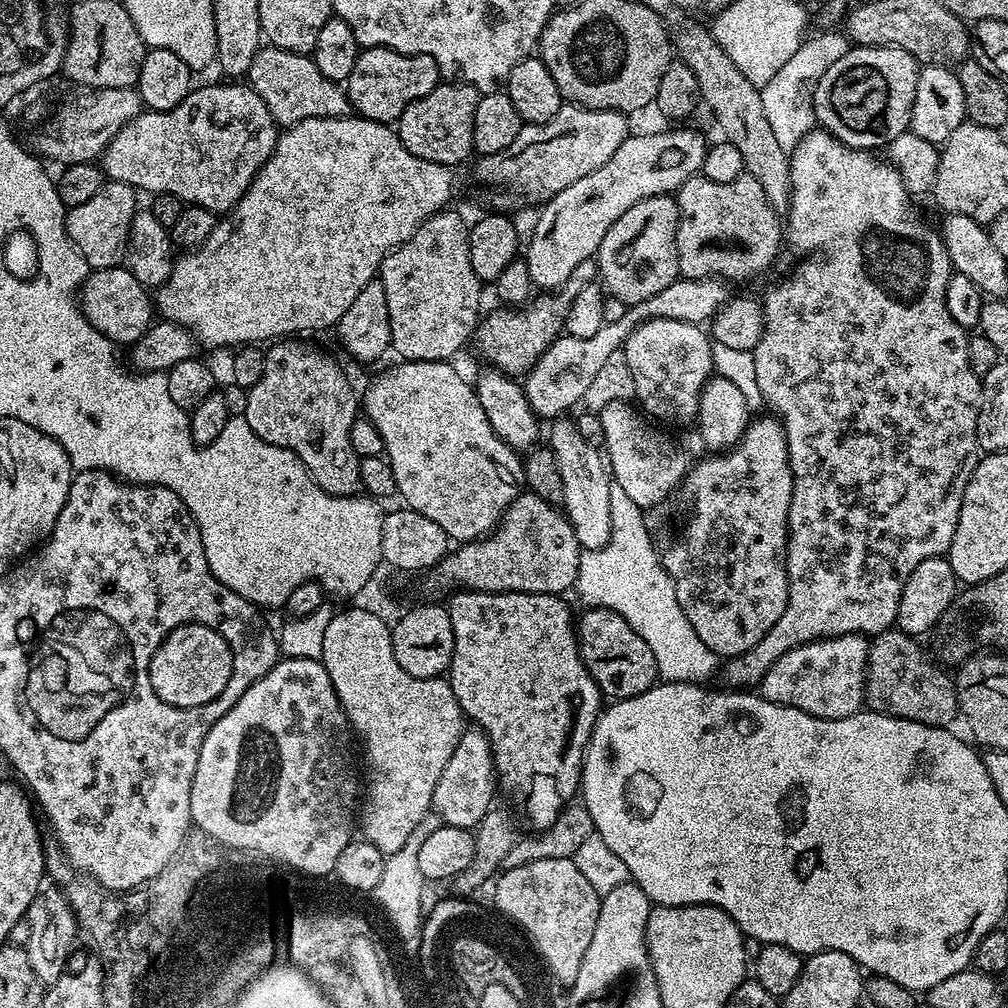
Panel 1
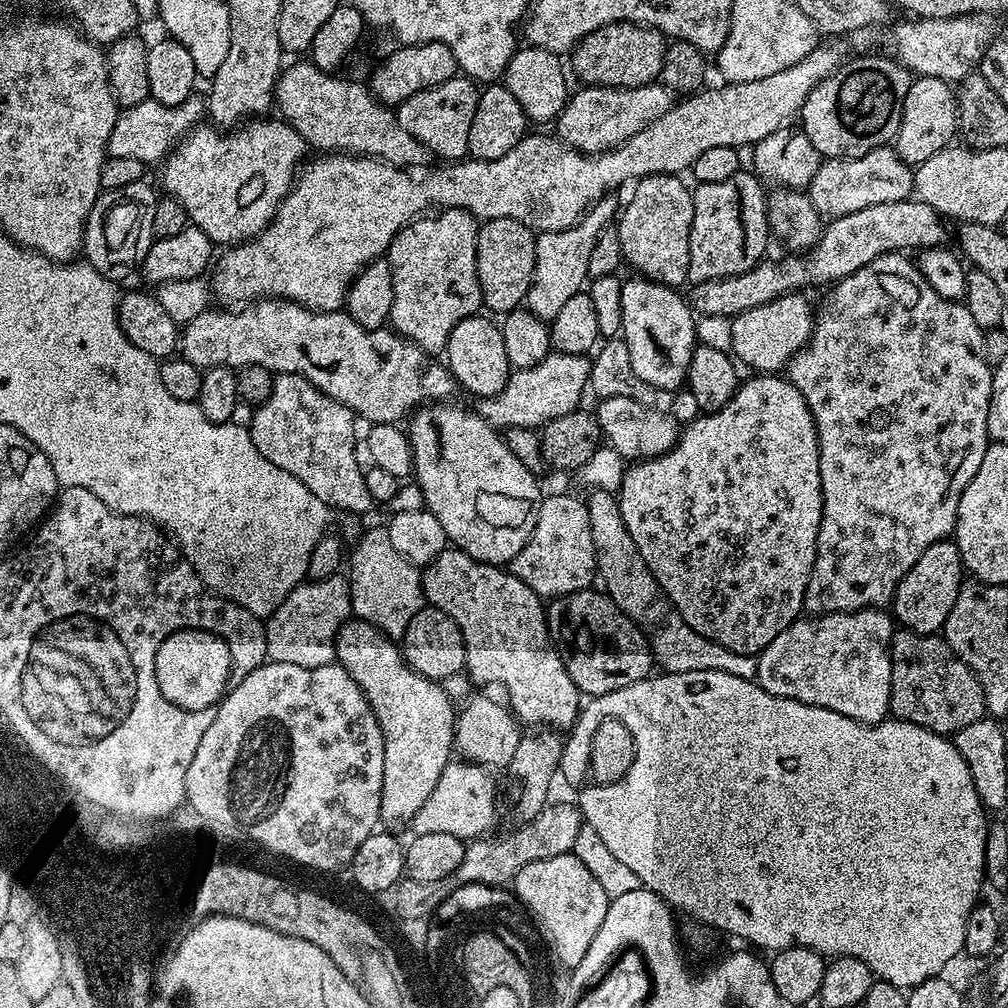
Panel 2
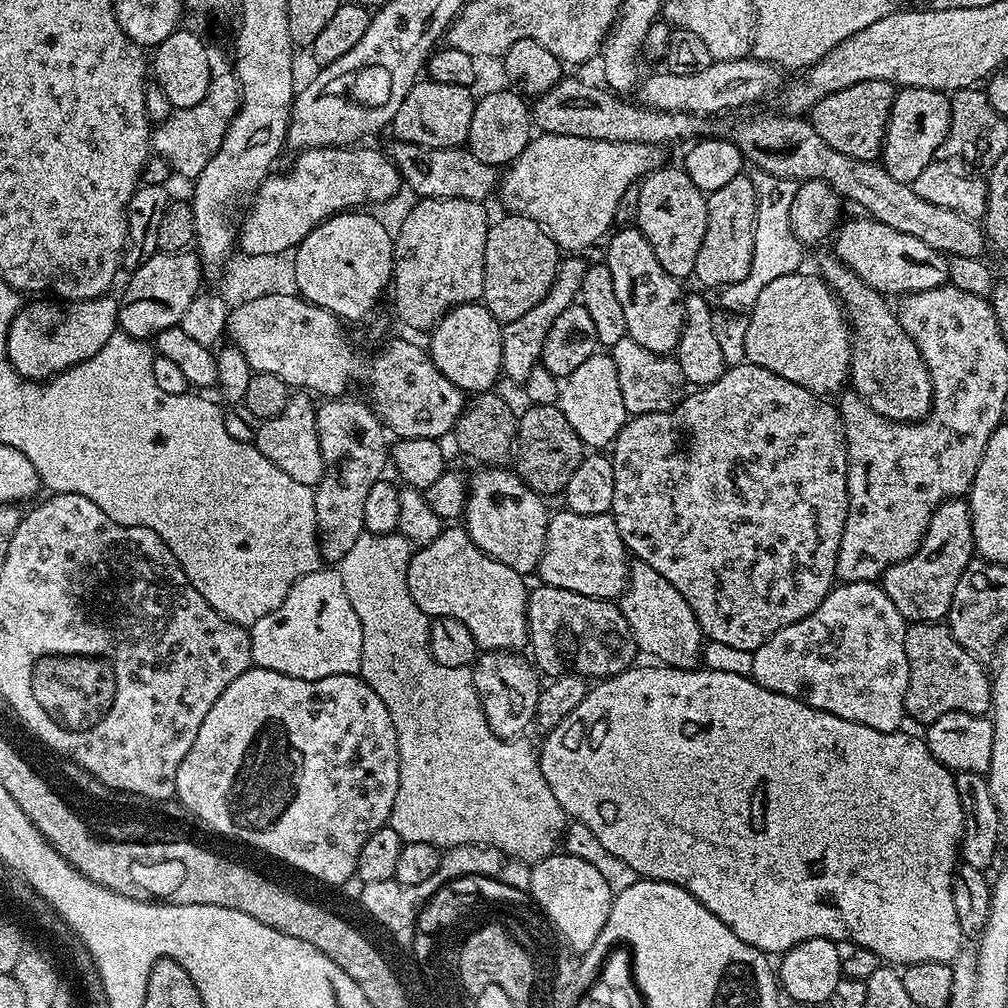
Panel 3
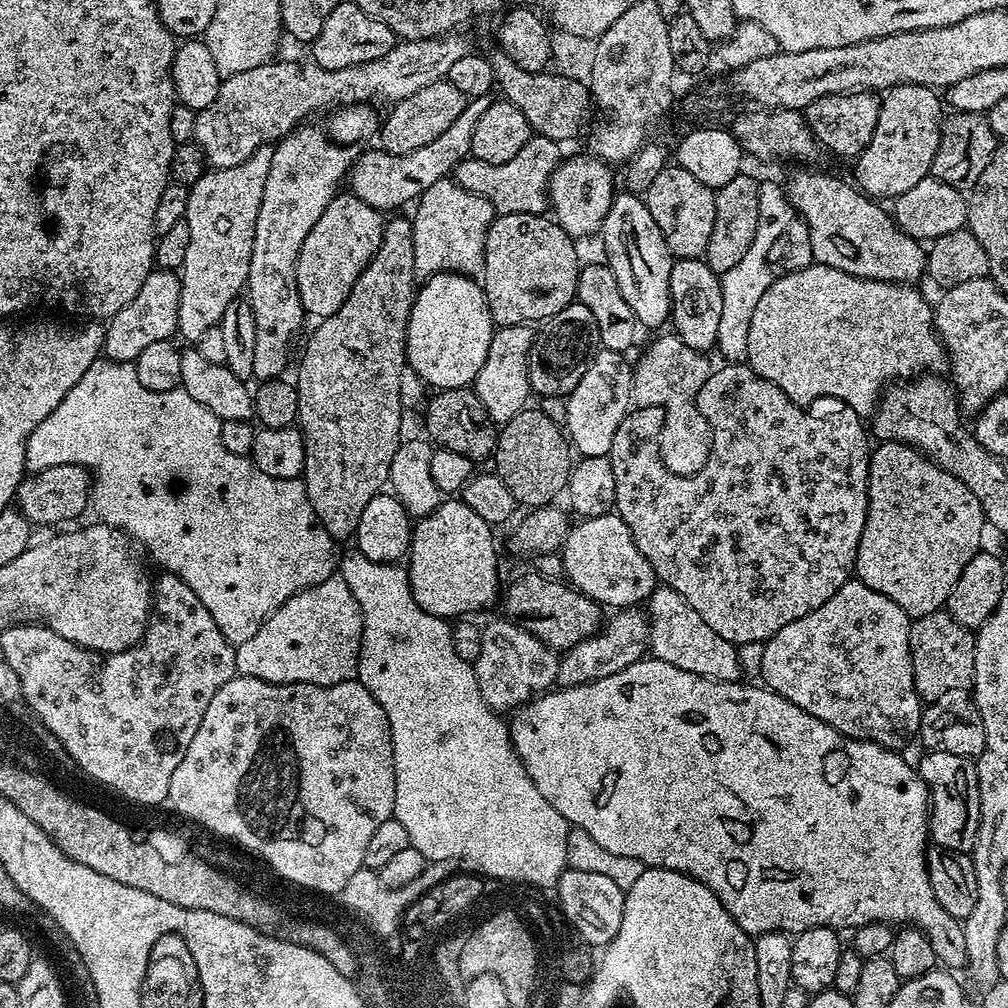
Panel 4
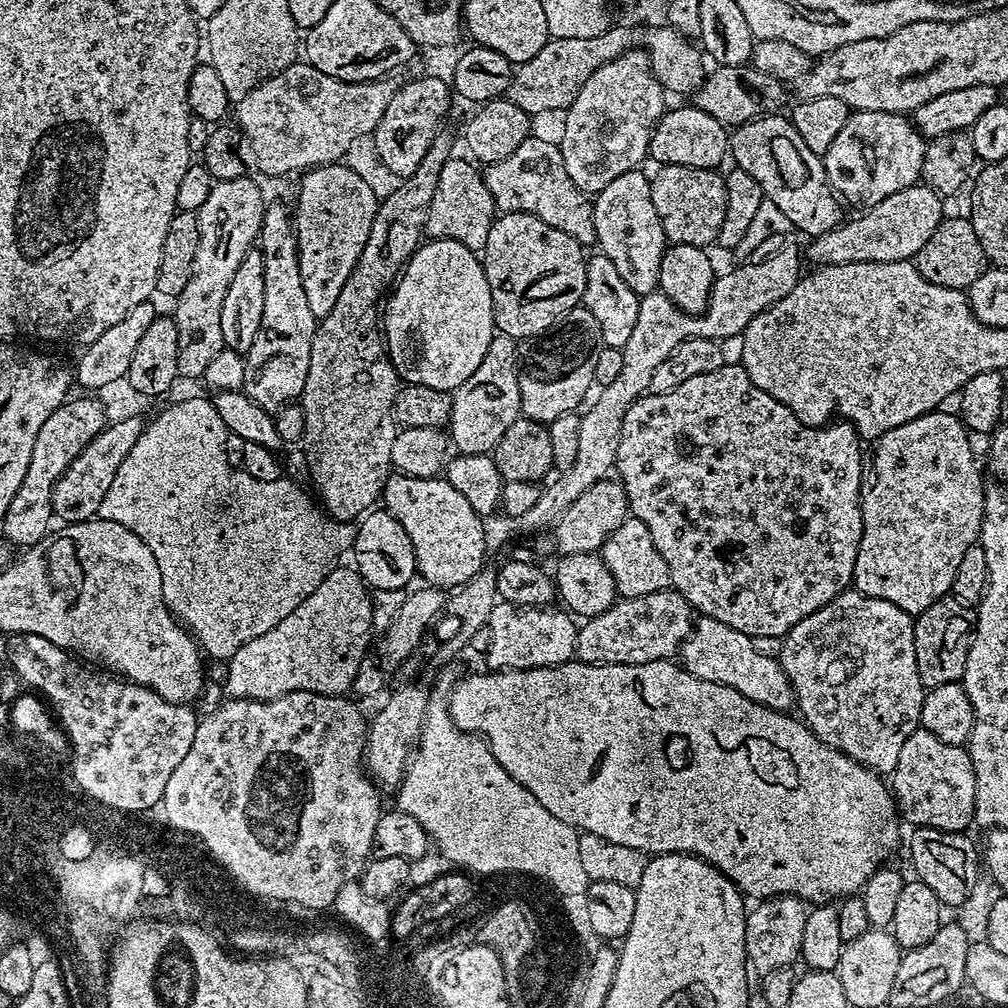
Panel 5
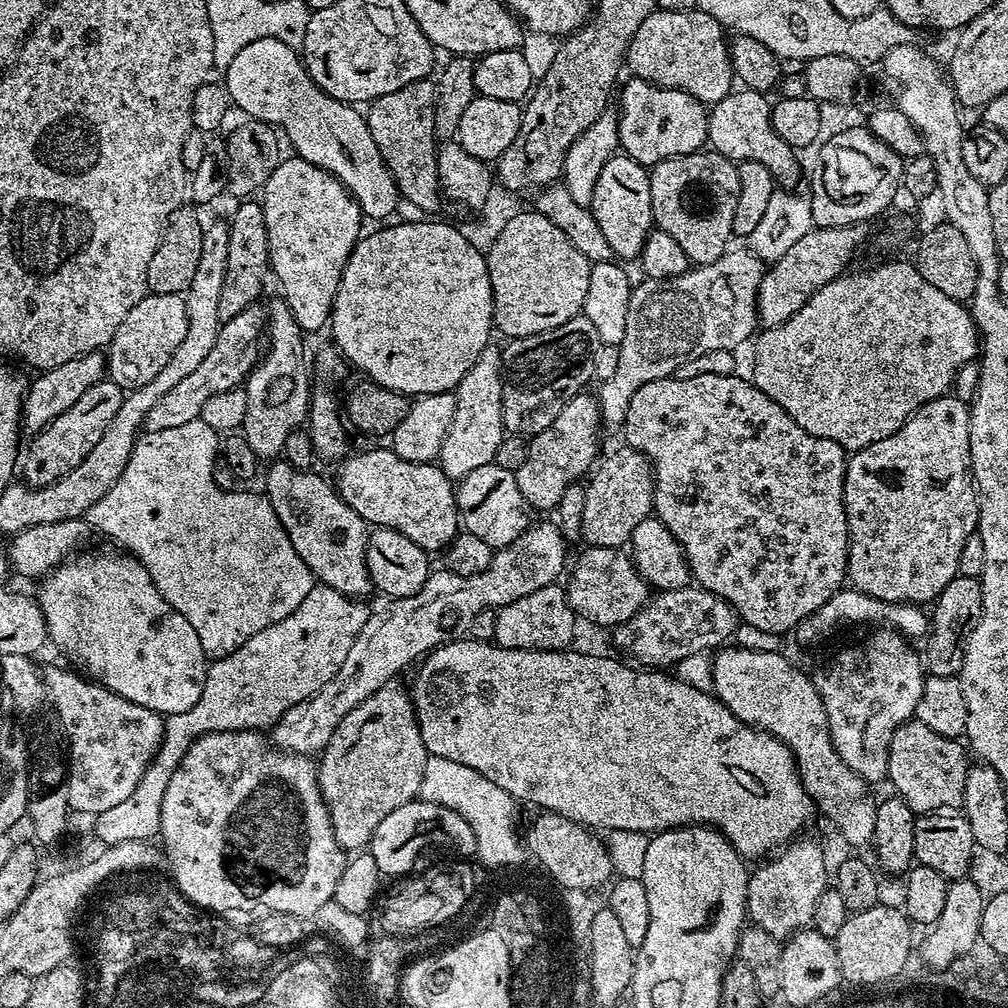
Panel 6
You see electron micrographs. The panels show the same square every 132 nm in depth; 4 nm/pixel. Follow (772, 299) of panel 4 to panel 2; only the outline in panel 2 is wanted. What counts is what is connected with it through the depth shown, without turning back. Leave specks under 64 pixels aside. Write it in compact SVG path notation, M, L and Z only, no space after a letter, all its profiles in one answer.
M799 291L787 292L754 310L731 317L732 351L736 360L744 362L751 370L760 374L776 374L787 365L795 352L807 344L812 336L814 308Z

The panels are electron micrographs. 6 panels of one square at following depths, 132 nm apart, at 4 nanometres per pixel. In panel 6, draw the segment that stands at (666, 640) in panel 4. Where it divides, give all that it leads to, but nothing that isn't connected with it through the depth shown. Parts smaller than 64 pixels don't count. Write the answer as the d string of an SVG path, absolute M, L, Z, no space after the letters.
M724 646L711 657L712 686L711 691L717 700L737 716L743 724L751 724L761 732L769 732L777 736L792 751L796 760L796 771L808 795L812 797L815 807L844 835L848 844L871 845L874 834L874 818L877 801L872 800L869 785L842 758L838 758L838 750L834 750L830 738L830 726L826 722L826 708L822 706L822 698L814 686L811 675L800 668L795 668L784 656L776 652L759 652L756 648L732 648Z

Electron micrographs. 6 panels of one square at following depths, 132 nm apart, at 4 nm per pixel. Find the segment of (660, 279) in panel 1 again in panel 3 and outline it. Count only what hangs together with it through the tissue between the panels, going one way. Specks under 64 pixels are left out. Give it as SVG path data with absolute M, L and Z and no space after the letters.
M661 166L649 172L639 183L641 194L634 224L650 242L658 262L662 262L662 270L684 282L687 276L695 273L698 250L702 250L702 238L706 238L708 198L705 192L694 186L694 182L690 182L683 167L668 167Z

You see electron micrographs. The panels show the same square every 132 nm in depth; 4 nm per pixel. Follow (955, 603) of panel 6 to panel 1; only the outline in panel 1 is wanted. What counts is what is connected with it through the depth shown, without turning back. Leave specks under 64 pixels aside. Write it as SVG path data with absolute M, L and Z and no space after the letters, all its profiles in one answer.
M889 630L886 632L878 632L875 636L871 637L870 643L868 645L868 671L864 673L864 704L867 705L871 711L880 712L884 716L897 716L903 720L913 720L919 724L925 724L931 728L943 728L945 726L951 725L952 719L957 719L958 716L958 705L956 703L956 682L951 675L948 676L943 667L931 655L928 656L919 648L917 641L906 635L904 632L899 630Z

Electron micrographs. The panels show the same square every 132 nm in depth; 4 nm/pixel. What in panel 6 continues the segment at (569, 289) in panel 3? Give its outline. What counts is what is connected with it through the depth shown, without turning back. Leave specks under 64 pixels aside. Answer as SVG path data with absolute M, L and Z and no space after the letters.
M488 343L482 354L478 354L474 366L466 370L462 382L456 385L454 391L454 422L450 422L450 430L442 442L438 463L448 477L459 478L470 474L470 470L478 470L478 466L493 463L506 437L502 418L504 358L501 349L495 348L495 343Z

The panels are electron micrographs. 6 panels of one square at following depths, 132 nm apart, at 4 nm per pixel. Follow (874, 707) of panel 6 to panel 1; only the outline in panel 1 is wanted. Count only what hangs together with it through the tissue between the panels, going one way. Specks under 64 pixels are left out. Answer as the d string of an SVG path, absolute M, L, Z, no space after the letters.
M846 634L845 636L827 636L824 640L815 640L798 646L782 654L782 658L778 658L778 662L774 662L770 670L766 670L758 686L758 694L770 702L790 706L794 710L802 710L818 718L827 720L850 718L861 711L864 704L864 673L868 671L868 645L869 641L865 637Z

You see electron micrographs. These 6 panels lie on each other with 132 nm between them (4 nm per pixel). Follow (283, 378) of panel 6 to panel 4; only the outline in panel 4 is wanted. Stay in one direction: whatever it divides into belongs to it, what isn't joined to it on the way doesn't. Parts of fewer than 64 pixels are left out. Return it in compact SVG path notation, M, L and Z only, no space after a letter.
M367 103L349 104L347 106L337 107L335 110L329 111L327 114L321 115L319 118L309 119L307 122L299 125L291 134L284 137L272 148L272 157L270 158L270 170L266 174L266 187L262 189L262 206L258 206L258 222L254 226L254 246L250 254L250 270L248 271L248 280L246 285L246 299L252 313L254 314L254 370L252 376L257 381L274 380L285 375L284 367L288 364L288 359L292 356L292 339L300 332L300 327L306 321L306 313L302 306L302 298L298 294L298 278L296 277L296 263L298 262L298 254L302 250L302 242L306 242L306 234L310 234L310 230L314 230L314 222L318 222L318 218L322 218L322 210L326 210L326 206L332 201L333 196L337 195L340 179L347 177L351 173L352 165L360 159L365 151L368 139L375 137L379 133L382 123L381 117L376 117L375 107L369 106Z

